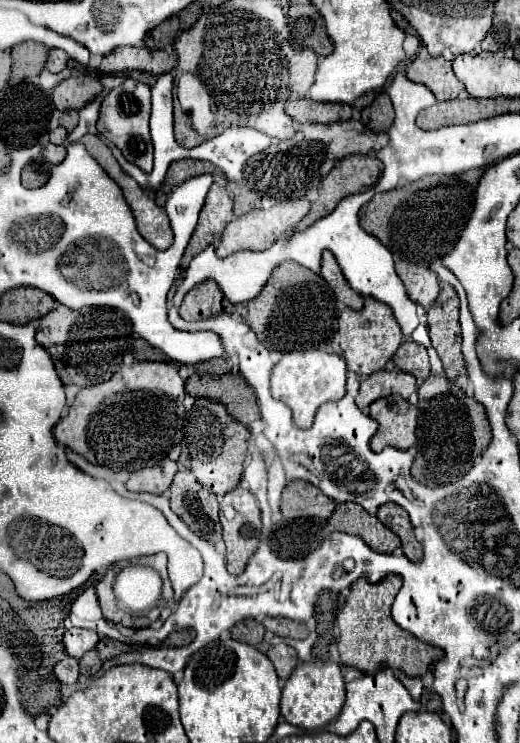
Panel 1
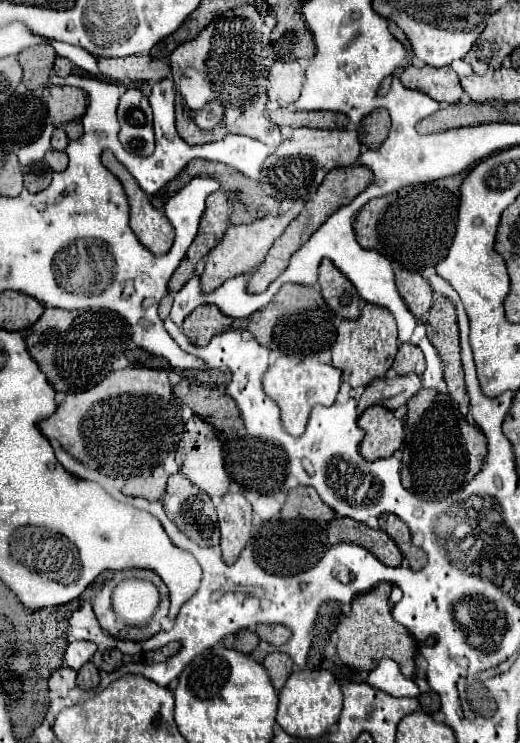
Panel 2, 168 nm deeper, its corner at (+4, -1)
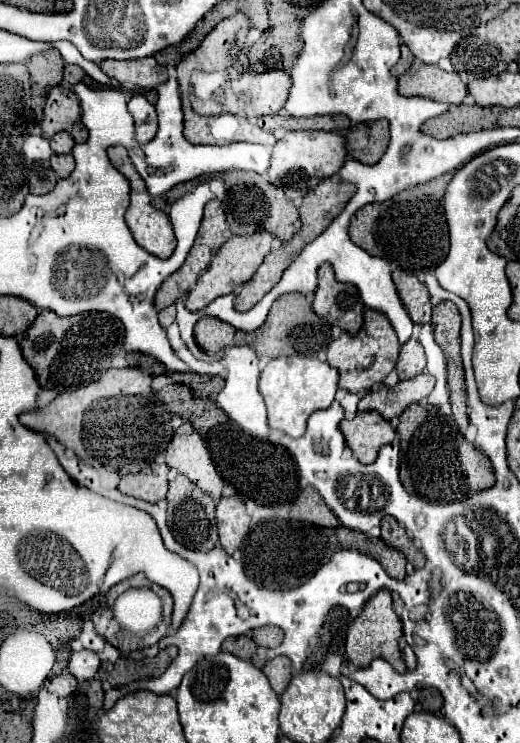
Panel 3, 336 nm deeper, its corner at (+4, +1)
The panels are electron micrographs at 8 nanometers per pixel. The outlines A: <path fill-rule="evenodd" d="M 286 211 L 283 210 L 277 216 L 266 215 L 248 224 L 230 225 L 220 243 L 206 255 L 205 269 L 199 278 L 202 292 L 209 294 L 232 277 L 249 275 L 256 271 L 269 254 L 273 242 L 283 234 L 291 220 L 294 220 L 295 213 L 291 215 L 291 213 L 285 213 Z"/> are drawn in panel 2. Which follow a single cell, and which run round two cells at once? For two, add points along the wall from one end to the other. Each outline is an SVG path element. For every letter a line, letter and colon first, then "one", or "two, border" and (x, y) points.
A: one

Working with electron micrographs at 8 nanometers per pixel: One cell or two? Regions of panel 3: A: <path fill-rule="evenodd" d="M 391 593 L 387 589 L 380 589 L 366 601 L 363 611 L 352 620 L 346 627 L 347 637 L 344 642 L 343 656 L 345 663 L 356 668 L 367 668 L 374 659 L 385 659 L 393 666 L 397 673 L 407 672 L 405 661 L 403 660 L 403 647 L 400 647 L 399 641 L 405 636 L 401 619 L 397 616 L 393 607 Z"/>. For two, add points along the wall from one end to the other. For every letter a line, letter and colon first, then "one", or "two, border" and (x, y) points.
A: one

